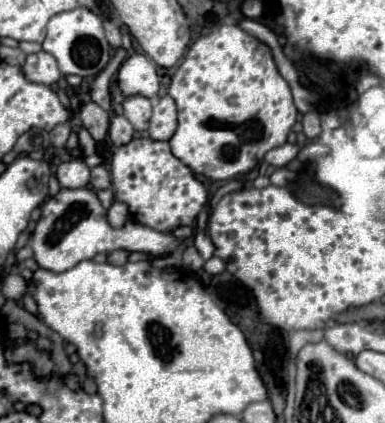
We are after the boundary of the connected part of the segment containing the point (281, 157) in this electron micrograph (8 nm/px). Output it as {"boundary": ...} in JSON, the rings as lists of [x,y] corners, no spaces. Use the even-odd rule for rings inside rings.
{"boundary":[[[285,143],[281,147],[275,147],[275,149],[267,151],[263,161],[269,163],[269,165],[275,165],[275,167],[285,167],[289,161],[293,161],[297,157],[297,151],[299,151],[299,145]]]}

